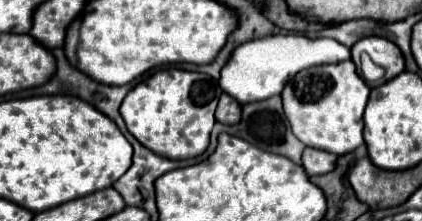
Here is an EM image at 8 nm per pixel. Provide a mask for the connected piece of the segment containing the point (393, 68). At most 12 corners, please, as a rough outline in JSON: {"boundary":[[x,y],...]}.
{"boundary":[[365,36],[351,46],[351,58],[359,66],[361,52],[385,68],[389,82],[405,70],[401,50],[381,36]]}

